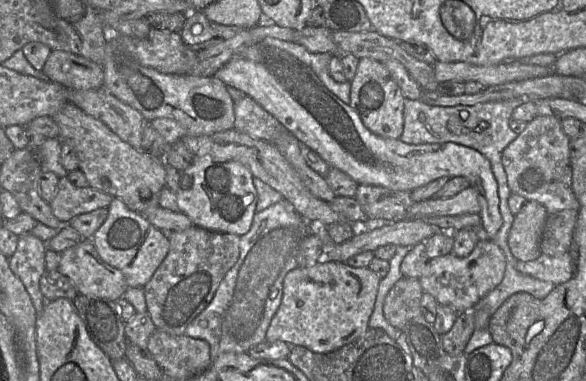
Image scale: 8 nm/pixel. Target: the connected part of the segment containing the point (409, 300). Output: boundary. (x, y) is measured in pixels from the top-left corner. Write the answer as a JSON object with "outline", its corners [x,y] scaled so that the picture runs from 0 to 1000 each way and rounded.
{"outline":[[[686,727],[679,735],[655,787],[654,824],[664,850],[684,866],[698,840],[718,827],[722,772],[713,732]]]}

